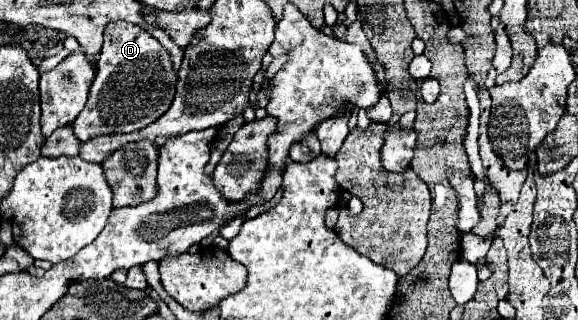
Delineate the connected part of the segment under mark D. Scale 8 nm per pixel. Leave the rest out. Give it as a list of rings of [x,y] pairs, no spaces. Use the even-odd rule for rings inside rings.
[[[119,20],[105,27],[105,41],[97,61],[97,77],[89,99],[71,123],[79,141],[89,141],[109,133],[131,133],[151,125],[173,103],[177,75],[167,49],[139,25]]]

